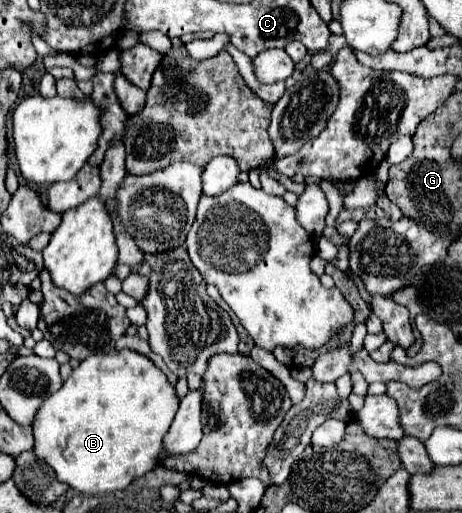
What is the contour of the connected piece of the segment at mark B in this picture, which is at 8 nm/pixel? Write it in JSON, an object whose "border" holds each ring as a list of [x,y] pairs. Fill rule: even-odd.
{"border":[[[131,349],[91,355],[81,361],[81,365],[73,369],[63,387],[47,397],[41,405],[37,421],[33,423],[33,449],[37,457],[47,461],[55,469],[57,479],[71,485],[75,491],[81,491],[85,495],[119,491],[129,487],[133,479],[143,477],[161,463],[163,437],[169,431],[177,409],[179,397],[175,393],[175,387],[167,381],[167,375],[151,363],[149,357],[133,353]]]}

